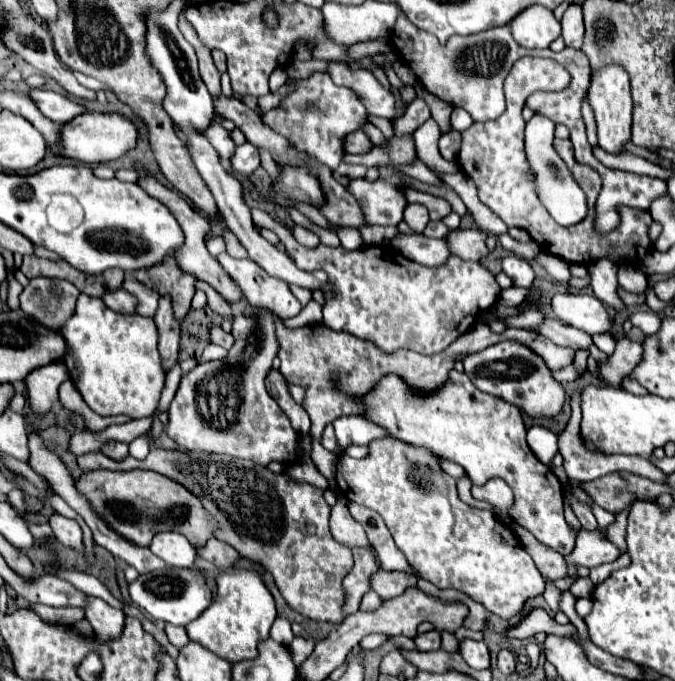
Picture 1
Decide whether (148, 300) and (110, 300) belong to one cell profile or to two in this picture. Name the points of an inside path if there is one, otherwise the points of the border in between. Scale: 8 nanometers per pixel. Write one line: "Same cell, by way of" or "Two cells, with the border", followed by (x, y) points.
Two cells, with the border (123, 287), (125, 290), (128, 290), (129, 292), (131, 292), (133, 296), (136, 296), (139, 299), (138, 313)

